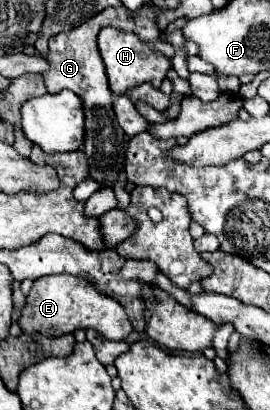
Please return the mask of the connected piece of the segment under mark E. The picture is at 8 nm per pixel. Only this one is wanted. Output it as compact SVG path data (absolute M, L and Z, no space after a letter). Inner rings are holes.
M67 274L61 276L45 276L35 280L31 292L27 294L25 306L21 310L19 326L23 334L39 332L43 336L63 336L77 328L93 328L101 332L109 340L125 340L131 334L131 322L119 302L105 298L105 294L97 294L89 282L81 282L81 278L73 278Z

